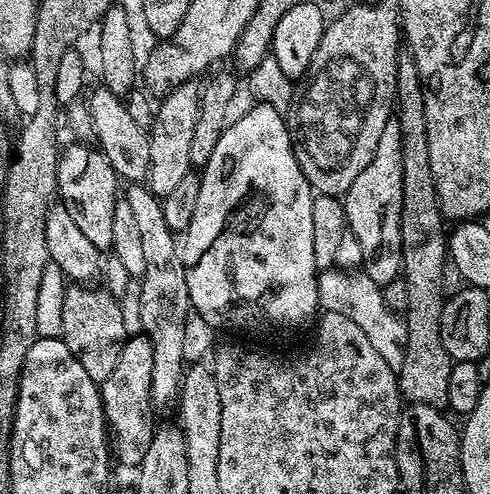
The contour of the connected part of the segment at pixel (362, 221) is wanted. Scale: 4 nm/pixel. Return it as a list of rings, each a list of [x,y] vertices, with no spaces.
[[[376,157],[361,174],[357,181],[349,185],[346,195],[342,196],[347,226],[357,237],[363,254],[362,274],[371,278],[375,285],[386,285],[400,278],[403,270],[403,250],[401,249],[401,165],[398,158],[383,159]]]

